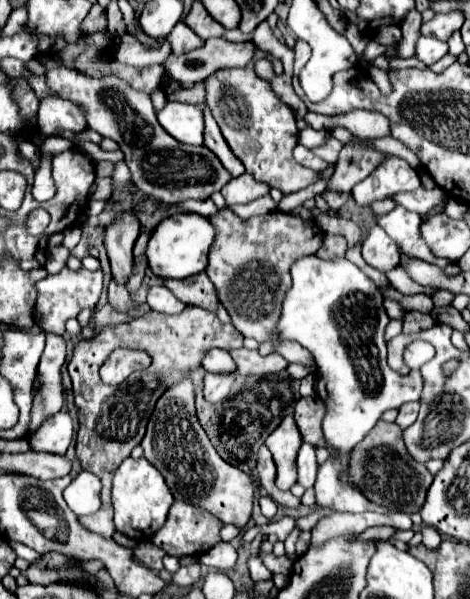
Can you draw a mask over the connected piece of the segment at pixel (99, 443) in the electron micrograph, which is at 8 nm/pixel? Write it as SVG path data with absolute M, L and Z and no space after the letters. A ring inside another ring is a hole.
M185 307L179 315L165 315L151 311L141 319L121 323L115 327L105 327L99 335L91 339L81 339L75 343L73 359L67 365L67 371L73 381L75 407L79 413L79 433L75 441L75 455L81 461L81 467L97 475L103 483L103 505L95 515L79 519L81 525L103 537L115 533L109 487L115 469L127 459L135 445L145 435L145 425L153 413L153 407L165 389L171 389L181 377L201 367L203 355L209 349L237 349L243 347L243 335L229 323L221 323L215 313L201 307ZM120 347L149 351L153 363L143 373L133 373L121 385L105 385L99 377L99 369L113 350Z

